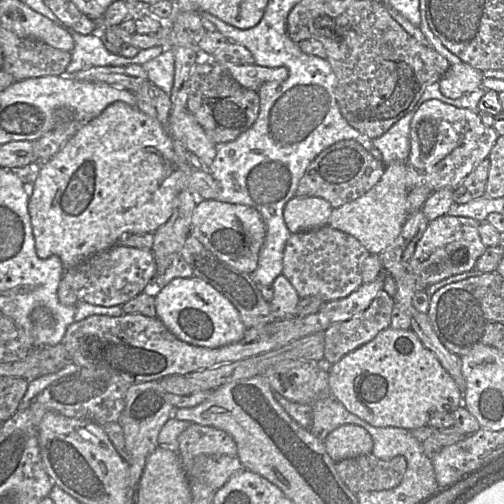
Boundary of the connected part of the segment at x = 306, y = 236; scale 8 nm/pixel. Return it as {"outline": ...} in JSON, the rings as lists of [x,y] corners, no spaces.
{"outline":[[[325,225],[300,233],[291,233],[283,253],[282,274],[300,298],[315,296],[325,303],[345,298],[364,282],[362,271],[370,253],[353,236]]]}

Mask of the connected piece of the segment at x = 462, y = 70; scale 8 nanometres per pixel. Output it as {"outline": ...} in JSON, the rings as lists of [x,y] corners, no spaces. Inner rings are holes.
{"outline":[[[462,61],[450,65],[439,80],[440,91],[448,98],[457,99],[482,87],[483,78],[482,71]]]}

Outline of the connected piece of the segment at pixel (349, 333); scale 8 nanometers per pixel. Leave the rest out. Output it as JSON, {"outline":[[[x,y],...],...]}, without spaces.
{"outline":[[[383,289],[365,311],[329,327],[324,331],[324,358],[335,364],[348,353],[372,341],[391,326],[395,305],[394,298]]]}

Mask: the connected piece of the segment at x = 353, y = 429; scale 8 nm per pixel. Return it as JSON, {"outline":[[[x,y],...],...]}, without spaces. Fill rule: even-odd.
{"outline":[[[344,424],[328,434],[324,440],[326,451],[335,462],[373,452],[374,441],[361,426]]]}

